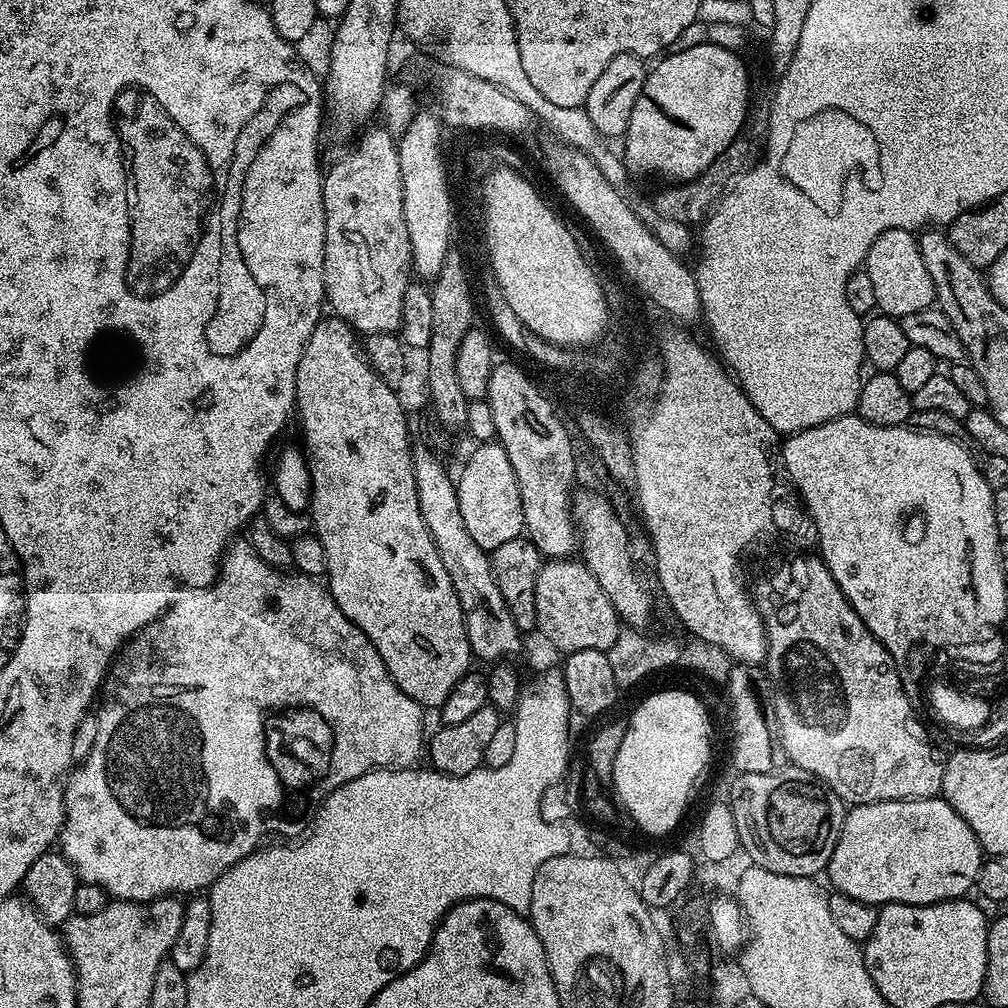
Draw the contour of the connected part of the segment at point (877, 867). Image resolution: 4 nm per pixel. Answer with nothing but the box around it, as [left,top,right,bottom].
[826,798,986,906]

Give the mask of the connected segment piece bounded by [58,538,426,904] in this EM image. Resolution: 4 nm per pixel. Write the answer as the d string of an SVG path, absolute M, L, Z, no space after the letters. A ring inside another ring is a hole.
M236 538L228 545L221 559L215 582L208 585L197 596L200 597L197 598L196 604L177 603L169 608L168 611L163 612L158 619L150 622L142 631L137 632L116 653L102 685L102 699L99 701L99 704L101 703L100 712L97 711L95 713L96 721L98 722L98 734L94 737L94 748L90 750L90 754L85 760L79 761L73 767L64 785L64 825L60 827L60 835L58 837L59 851L63 852L66 859L72 863L77 877L83 883L98 886L103 892L108 893L112 900L133 900L136 904L144 904L148 900L157 900L163 896L176 896L181 894L180 892L188 892L187 894L203 893L205 890L211 889L213 882L227 868L234 866L242 858L246 858L252 852L257 851L265 843L264 835L267 832L272 836L276 836L272 838L299 837L309 827L316 809L323 804L327 796L334 790L338 790L338 786L342 786L367 772L373 772L376 768L413 767L419 761L416 759L422 756L422 749L426 744L426 732L424 736L425 709L421 708L418 702L414 702L414 698L410 698L397 686L390 674L390 670L386 670L386 662L382 662L378 650L374 650L370 638L366 638L366 634L362 634L362 630L358 630L358 626L354 626L354 622L350 622L350 618L346 618L346 614L342 614L342 610L334 602L331 592L328 591L323 583L317 582L311 576L301 576L288 570L272 568L266 562L262 562L262 558L258 558L258 554L252 549L252 545L248 543L247 539Z

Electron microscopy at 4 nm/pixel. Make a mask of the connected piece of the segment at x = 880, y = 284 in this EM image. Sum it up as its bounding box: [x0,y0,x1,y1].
[862,228,936,318]

